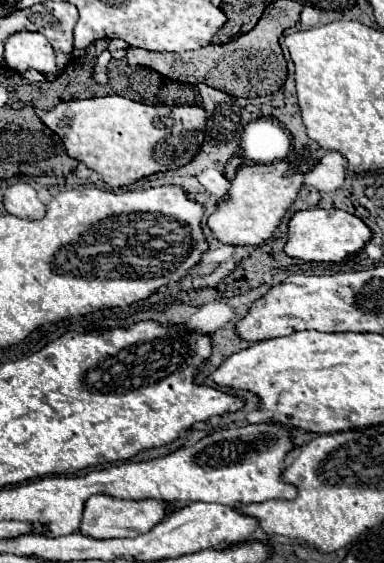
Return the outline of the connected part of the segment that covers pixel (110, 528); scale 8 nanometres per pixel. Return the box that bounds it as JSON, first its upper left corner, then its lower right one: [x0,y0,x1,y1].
[79,495,167,539]

